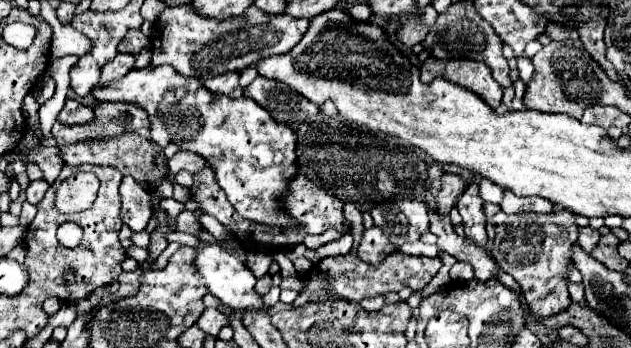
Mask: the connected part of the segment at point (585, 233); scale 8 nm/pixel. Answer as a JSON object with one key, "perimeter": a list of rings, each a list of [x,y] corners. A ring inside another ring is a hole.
{"perimeter":[[[590,226],[578,228],[578,242],[580,242],[580,246],[582,246],[586,252],[592,252],[592,248],[598,244],[598,240],[600,240],[600,232],[598,232],[598,230],[594,230],[594,228],[590,228]]]}

